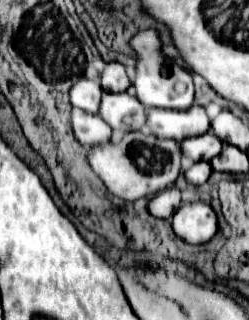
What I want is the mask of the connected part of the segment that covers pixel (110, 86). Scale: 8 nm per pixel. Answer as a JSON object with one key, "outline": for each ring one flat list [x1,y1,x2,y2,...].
{"outline":[[110,62,106,70,102,72,102,88,106,92,126,92,130,88,130,78,126,74,126,68,118,62]]}

